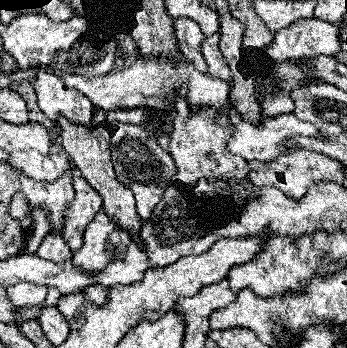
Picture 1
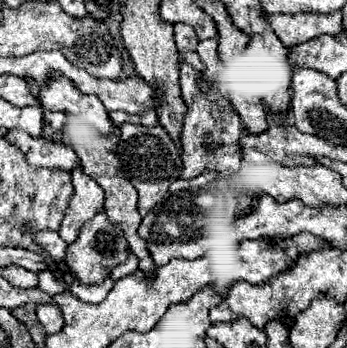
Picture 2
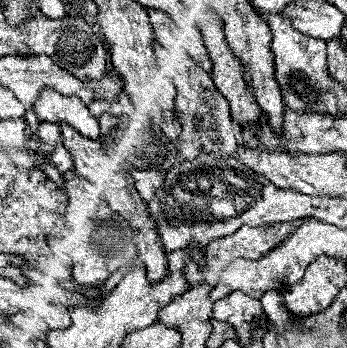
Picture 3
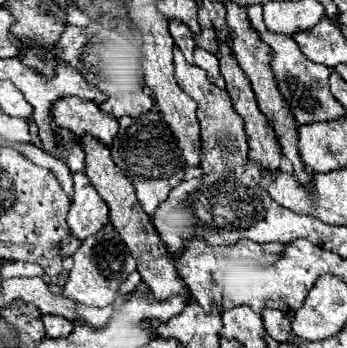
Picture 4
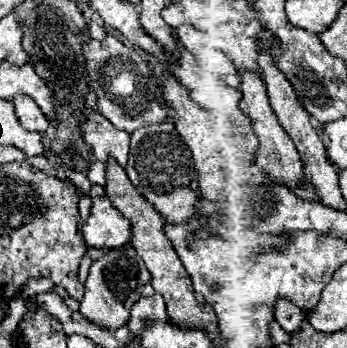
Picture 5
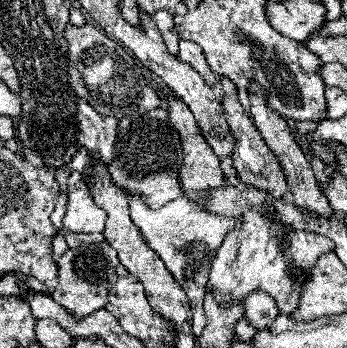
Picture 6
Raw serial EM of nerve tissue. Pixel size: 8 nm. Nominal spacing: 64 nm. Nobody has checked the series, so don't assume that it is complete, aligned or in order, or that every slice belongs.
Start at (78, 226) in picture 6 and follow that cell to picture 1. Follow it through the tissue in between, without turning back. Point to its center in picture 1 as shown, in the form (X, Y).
(86, 203)

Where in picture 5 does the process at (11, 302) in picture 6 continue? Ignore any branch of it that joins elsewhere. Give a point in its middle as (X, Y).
(46, 341)

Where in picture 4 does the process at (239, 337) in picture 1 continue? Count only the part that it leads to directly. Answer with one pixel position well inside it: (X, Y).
(243, 325)

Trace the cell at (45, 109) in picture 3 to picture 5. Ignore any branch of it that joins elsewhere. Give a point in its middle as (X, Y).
(106, 142)

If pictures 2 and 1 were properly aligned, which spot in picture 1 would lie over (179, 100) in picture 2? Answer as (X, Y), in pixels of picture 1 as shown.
(173, 102)

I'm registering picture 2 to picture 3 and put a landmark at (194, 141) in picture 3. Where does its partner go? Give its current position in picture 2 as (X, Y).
(203, 157)

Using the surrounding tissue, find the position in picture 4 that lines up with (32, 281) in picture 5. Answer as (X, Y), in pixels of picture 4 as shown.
(13, 266)

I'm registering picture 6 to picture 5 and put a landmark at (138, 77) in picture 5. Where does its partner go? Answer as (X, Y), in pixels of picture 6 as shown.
(118, 64)

